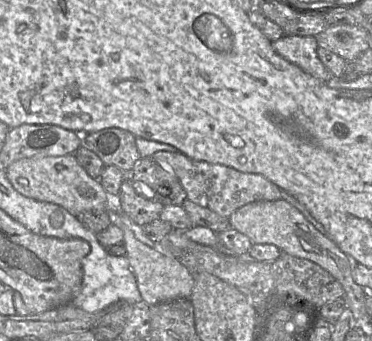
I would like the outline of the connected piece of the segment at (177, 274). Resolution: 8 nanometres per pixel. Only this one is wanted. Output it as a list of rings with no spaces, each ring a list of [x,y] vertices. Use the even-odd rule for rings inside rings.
[[[120,224],[120,229],[124,233],[125,256],[128,258],[131,270],[136,278],[142,300],[152,306],[175,299],[189,299],[194,287],[195,275],[178,259],[165,254],[160,248],[151,248],[139,241],[126,225]]]

